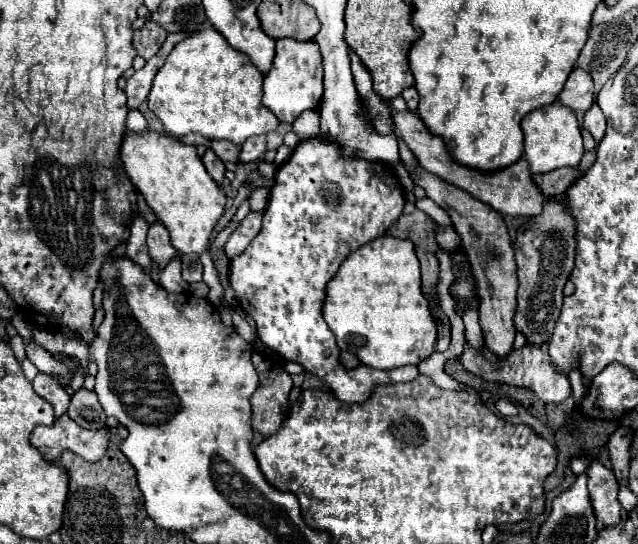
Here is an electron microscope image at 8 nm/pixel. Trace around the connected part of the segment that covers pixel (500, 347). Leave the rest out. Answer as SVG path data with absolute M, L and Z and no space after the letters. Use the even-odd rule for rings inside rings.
M404 164L410 178L416 186L422 186L426 190L426 196L442 210L448 212L452 218L452 226L458 232L462 240L462 248L466 250L472 266L472 274L478 280L478 296L480 296L480 326L484 334L484 346L498 358L506 358L512 350L516 328L514 328L514 310L516 310L516 262L514 262L514 250L508 238L506 224L502 216L492 210L488 204L480 202L472 194L464 192L462 188L448 184L440 176L424 170L422 166L410 168Z

